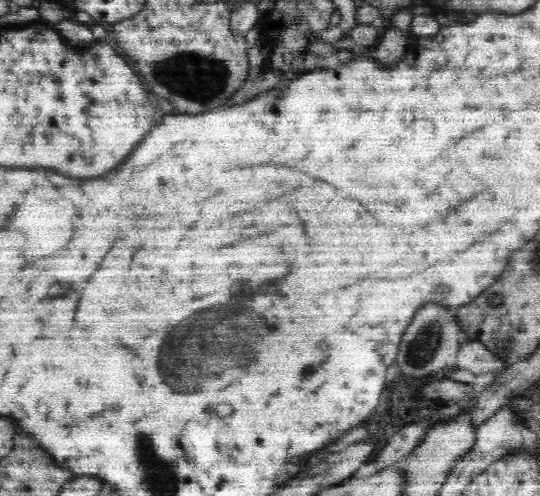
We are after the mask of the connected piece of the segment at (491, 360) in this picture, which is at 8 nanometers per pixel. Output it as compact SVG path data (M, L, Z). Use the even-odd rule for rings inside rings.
M462 338L457 353L457 365L473 374L487 372L503 372L507 365L501 363L491 351L479 340L464 340Z

